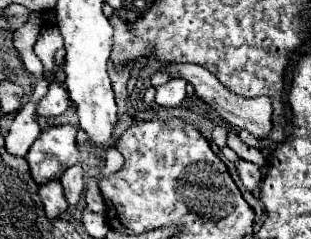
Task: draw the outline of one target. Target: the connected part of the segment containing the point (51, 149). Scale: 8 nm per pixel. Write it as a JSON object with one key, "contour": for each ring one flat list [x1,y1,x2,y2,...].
{"contour":[[74,125,48,127,34,141,26,159,38,185,58,179,64,169,82,161,82,155,76,147,76,131,78,129]]}

